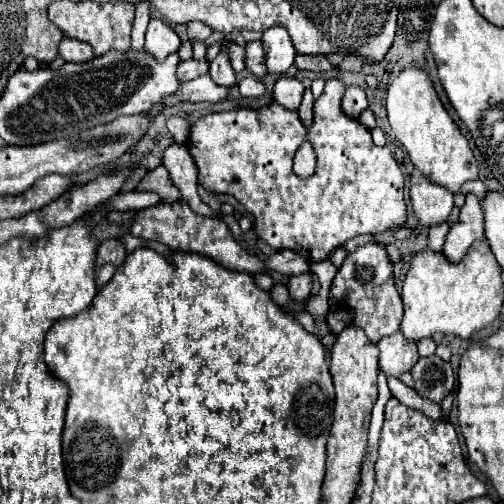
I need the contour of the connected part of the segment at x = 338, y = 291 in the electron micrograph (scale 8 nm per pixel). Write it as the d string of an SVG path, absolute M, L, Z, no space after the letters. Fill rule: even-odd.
M371 242L347 254L343 266L333 278L331 294L337 298L339 304L345 304L355 310L353 324L363 328L373 344L377 344L383 336L389 336L399 330L403 316L403 302L393 282L393 264L385 252L385 246Z

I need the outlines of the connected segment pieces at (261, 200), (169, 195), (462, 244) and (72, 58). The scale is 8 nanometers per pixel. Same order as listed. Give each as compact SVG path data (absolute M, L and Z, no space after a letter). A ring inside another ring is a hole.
M331 78L325 82L325 92L317 98L313 108L315 120L311 130L301 124L295 110L287 110L281 104L271 102L261 108L239 106L233 110L207 114L191 126L191 134L187 140L189 152L199 168L199 184L211 194L227 194L241 202L255 218L255 232L269 246L273 246L275 250L289 248L297 254L307 256L309 262L327 258L337 246L355 236L395 230L407 220L403 172L391 156L391 150L387 146L375 146L371 140L371 132L341 110L343 94L345 84L341 78ZM303 140L311 140L317 154L315 174L305 180L301 180L293 172L293 156Z
M157 166L155 170L151 170L143 178L143 182L139 182L139 186L135 190L137 192L157 192L163 202L179 202L181 200L181 192L171 182L165 166Z
M467 194L459 220L451 226L445 238L443 254L447 256L449 262L459 262L465 256L467 248L481 238L483 238L483 208L475 194Z
M63 36L61 46L59 46L59 56L65 62L87 62L93 58L93 48L81 40Z

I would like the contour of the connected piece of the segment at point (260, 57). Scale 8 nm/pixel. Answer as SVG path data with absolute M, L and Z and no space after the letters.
M253 40L253 42L247 42L245 46L247 50L247 70L259 78L267 76L265 72L265 52L261 48L261 40Z

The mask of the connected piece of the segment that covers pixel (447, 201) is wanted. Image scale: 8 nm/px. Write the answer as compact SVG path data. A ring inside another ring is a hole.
M419 170L411 174L411 202L421 226L441 224L453 208L453 194L439 184L433 184Z

